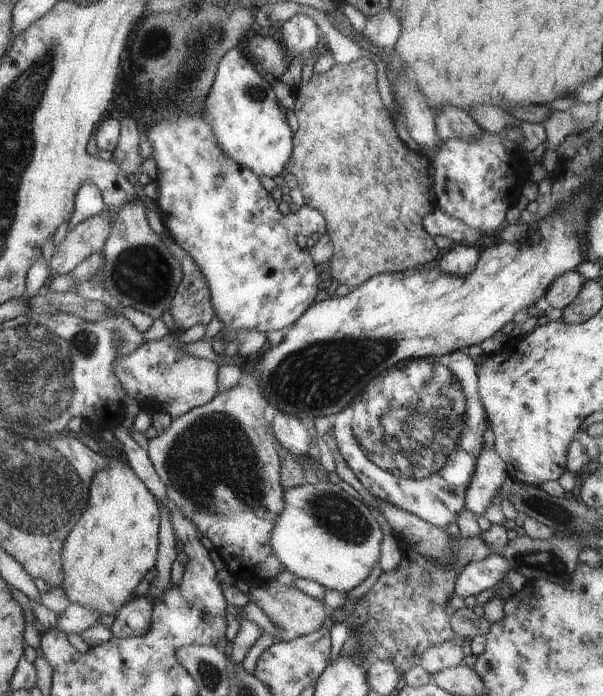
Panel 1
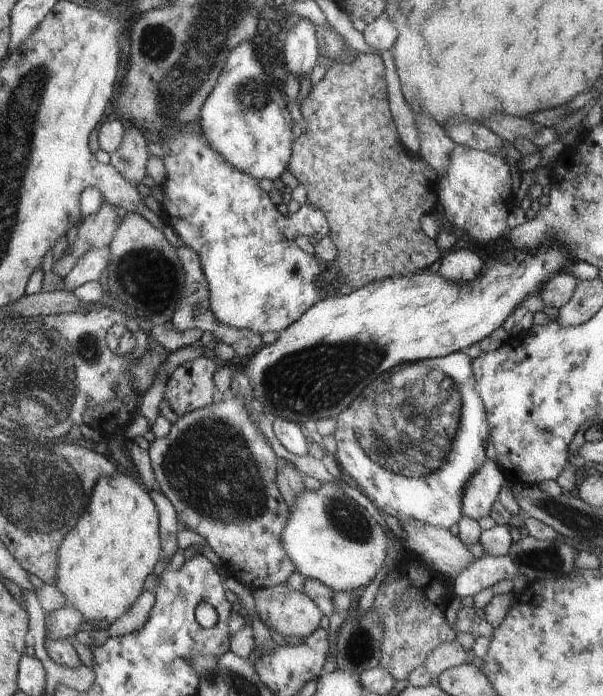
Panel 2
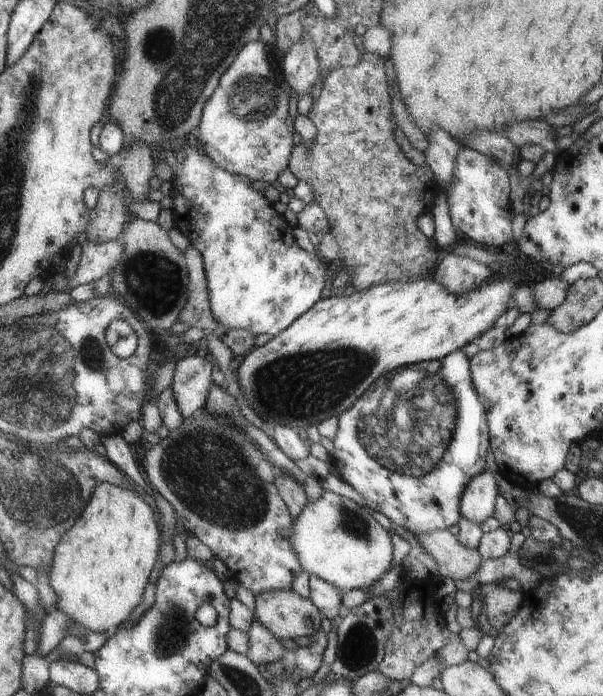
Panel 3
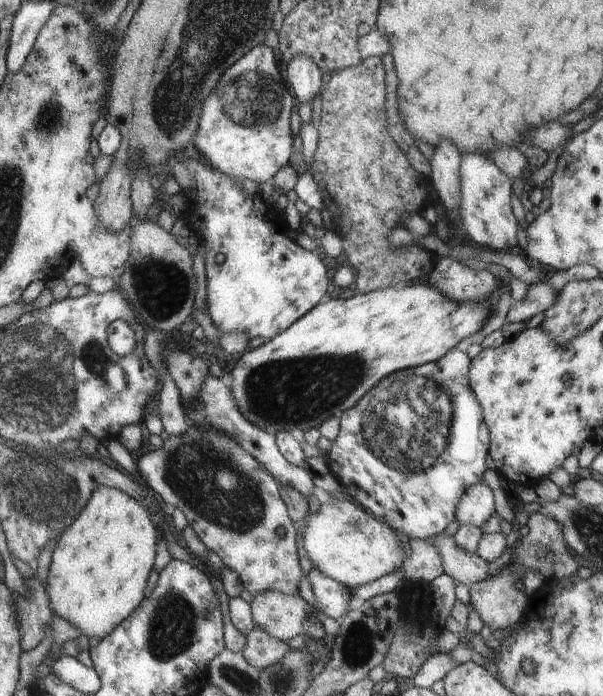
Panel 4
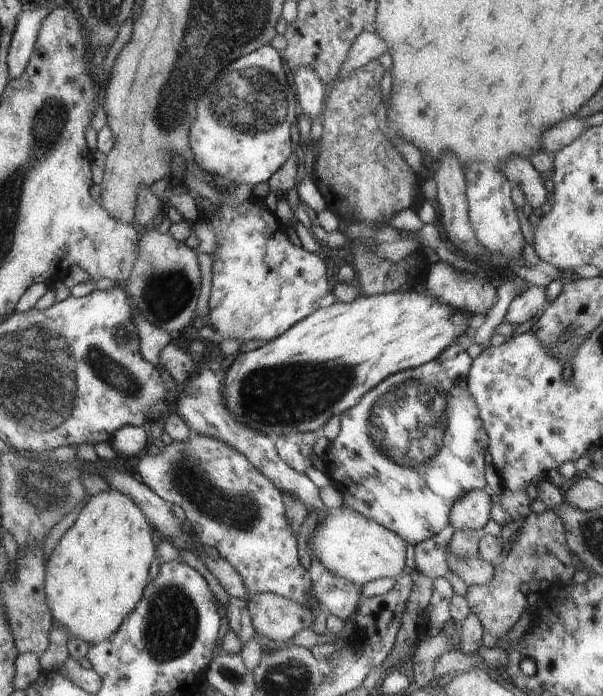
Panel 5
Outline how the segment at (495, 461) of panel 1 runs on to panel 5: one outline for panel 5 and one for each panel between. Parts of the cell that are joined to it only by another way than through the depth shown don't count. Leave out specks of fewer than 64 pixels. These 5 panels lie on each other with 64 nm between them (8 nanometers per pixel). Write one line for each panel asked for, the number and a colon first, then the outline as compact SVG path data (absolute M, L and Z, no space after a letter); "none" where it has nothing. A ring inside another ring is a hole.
2: M485 458L485 462L473 474L473 478L469 480L469 484L465 488L465 500L463 500L465 506L461 508L463 516L479 520L481 516L489 514L491 504L495 502L503 482L507 482L507 480L505 480L505 474L503 474L501 466L497 464L497 460Z
3: M489 468L477 474L465 488L461 496L461 516L481 524L487 516L493 514L493 504L497 496L497 480Z
4: M481 478L477 484L467 488L465 496L461 496L461 504L457 506L457 520L459 524L471 524L479 528L491 516L495 516L493 492Z
5: M469 490L461 500L455 502L451 510L449 524L455 530L481 530L491 518L493 498L491 492L485 490Z

